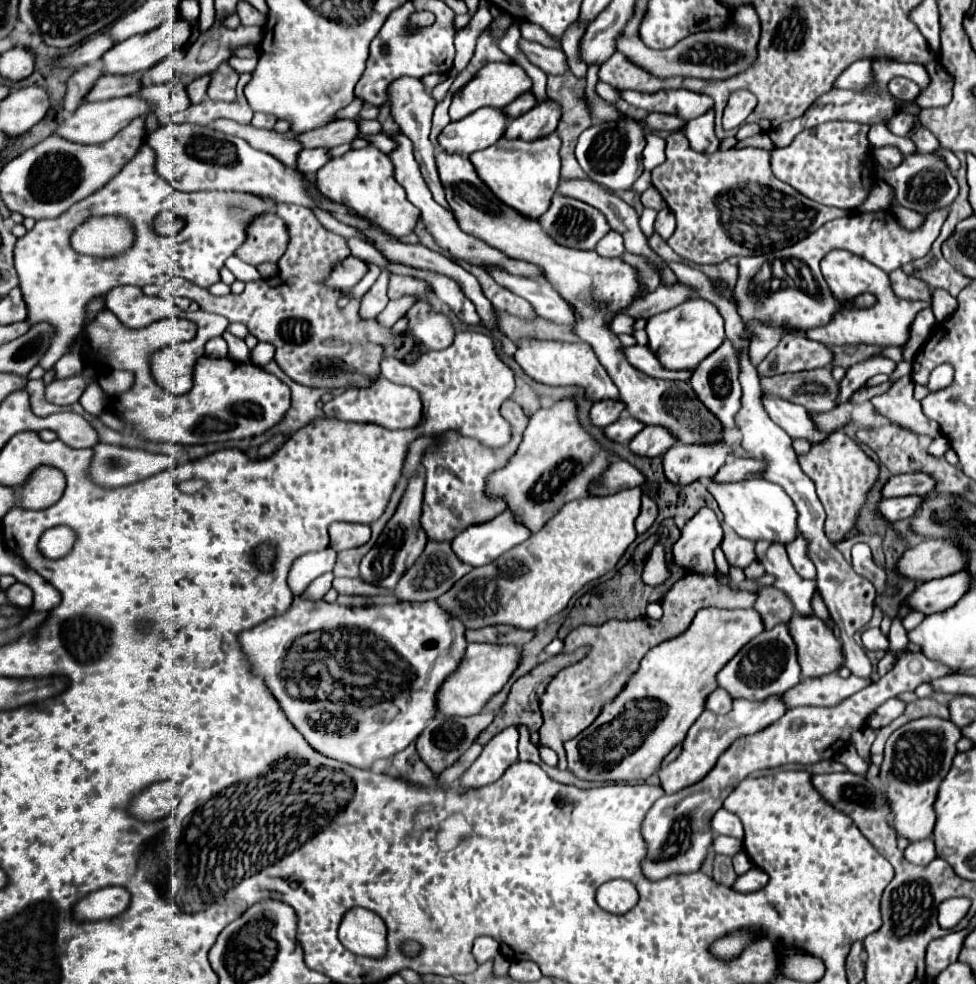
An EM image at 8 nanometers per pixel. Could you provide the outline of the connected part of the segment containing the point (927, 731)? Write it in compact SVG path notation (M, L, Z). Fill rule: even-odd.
M936 716L918 718L902 728L894 730L884 748L884 762L880 766L880 782L884 786L884 796L892 810L892 826L898 836L904 836L908 842L918 842L930 838L936 814L934 814L934 796L938 784L950 770L952 758L956 754L956 742L960 738L960 728L950 720Z

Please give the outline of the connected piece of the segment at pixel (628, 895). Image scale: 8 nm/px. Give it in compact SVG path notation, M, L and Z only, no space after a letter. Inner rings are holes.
M612 880L606 882L598 892L596 892L596 902L614 914L628 912L634 906L634 886L632 882L626 880Z

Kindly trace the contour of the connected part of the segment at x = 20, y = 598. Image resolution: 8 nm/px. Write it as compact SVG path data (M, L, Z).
M16 582L4 592L6 592L6 598L8 598L10 604L20 606L20 608L30 608L32 606L32 590L26 584Z

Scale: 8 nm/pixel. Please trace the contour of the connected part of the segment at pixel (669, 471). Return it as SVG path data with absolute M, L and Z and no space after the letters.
M674 444L674 448L670 448L662 456L664 476L672 484L690 484L700 478L710 478L720 470L728 454L732 454L732 450L726 444L714 446Z

